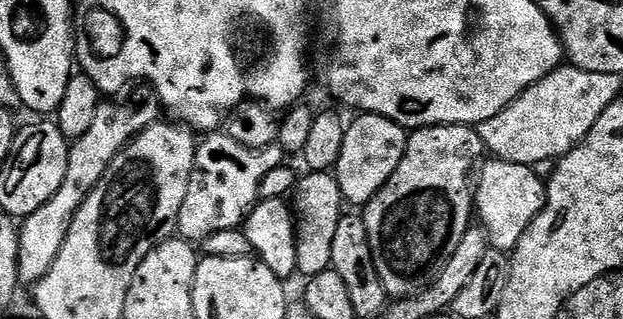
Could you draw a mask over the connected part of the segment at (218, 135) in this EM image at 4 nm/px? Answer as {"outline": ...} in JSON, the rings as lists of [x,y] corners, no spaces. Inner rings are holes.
{"outline":[[[213,132],[202,137],[197,148],[191,180],[187,184],[187,196],[183,199],[183,208],[179,208],[177,234],[186,242],[201,244],[217,232],[227,232],[244,227],[246,218],[259,201],[257,193],[263,176],[267,176],[267,172],[271,172],[271,168],[282,166],[286,158],[285,151],[277,144],[262,150],[252,150],[243,144],[239,144],[227,132]]]}

